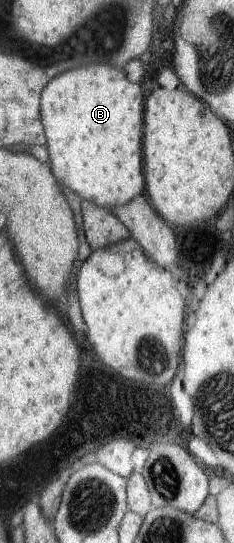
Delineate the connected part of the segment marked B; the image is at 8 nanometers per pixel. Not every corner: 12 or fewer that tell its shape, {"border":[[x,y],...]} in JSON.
{"border":[[113,65],[39,99],[51,173],[112,209],[144,189],[143,95]]}

